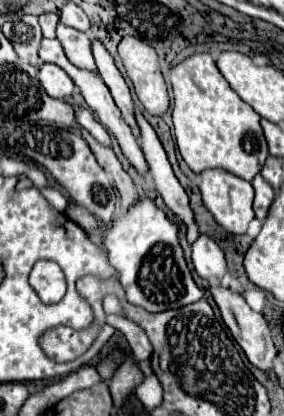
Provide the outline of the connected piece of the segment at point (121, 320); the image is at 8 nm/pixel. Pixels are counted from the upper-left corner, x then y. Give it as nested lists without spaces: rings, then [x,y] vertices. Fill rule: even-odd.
[[[109,314],[107,316],[107,324],[111,324],[113,328],[117,328],[117,330],[121,330],[125,334],[125,338],[127,338],[127,342],[131,346],[131,352],[133,352],[133,356],[139,362],[147,360],[151,356],[149,338],[147,338],[147,334],[135,322],[131,322],[129,318],[125,318],[121,314]]]

